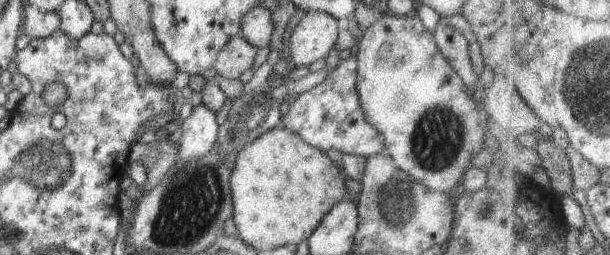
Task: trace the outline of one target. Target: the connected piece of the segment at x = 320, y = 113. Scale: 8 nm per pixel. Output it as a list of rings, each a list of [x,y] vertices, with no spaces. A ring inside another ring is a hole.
[[[354,53],[340,60],[321,84],[295,96],[295,102],[289,105],[287,114],[280,120],[280,126],[291,129],[307,144],[324,152],[335,148],[344,154],[355,154],[365,159],[385,152],[383,136],[364,116],[356,86],[357,69]]]

